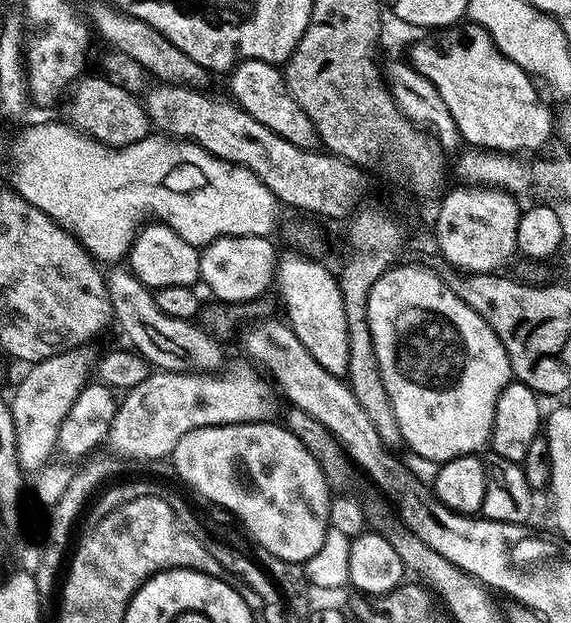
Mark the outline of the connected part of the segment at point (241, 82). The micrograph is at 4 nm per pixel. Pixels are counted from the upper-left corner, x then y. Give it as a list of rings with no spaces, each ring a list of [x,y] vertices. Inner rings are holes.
[[[241,60],[235,68],[231,69],[232,76],[232,93],[231,99],[239,104],[250,118],[262,122],[274,134],[286,138],[299,148],[309,150],[315,149],[320,144],[320,135],[314,130],[314,122],[294,102],[294,98],[288,92],[288,85],[285,84],[281,69],[274,64],[267,64],[261,60]]]

